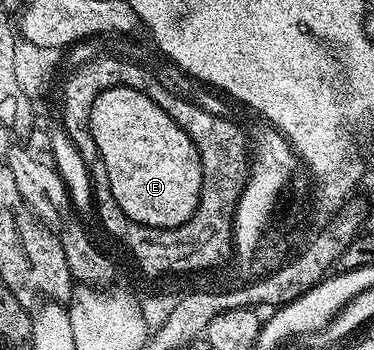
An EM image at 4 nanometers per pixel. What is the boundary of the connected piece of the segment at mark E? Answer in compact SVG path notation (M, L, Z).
M109 88L104 90L96 98L96 102L92 105L90 125L88 133L94 141L93 147L97 149L97 154L103 160L104 166L108 170L108 182L110 183L110 197L113 203L118 204L120 210L127 215L132 222L143 224L144 226L154 228L176 228L188 222L193 216L193 212L198 208L198 199L201 190L201 160L197 148L192 142L192 138L188 134L184 134L184 130L180 130L180 126L168 114L164 114L164 110L160 110L160 106L152 96L144 94L140 90L132 90L131 88Z

